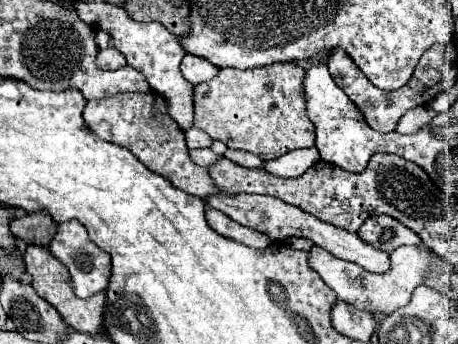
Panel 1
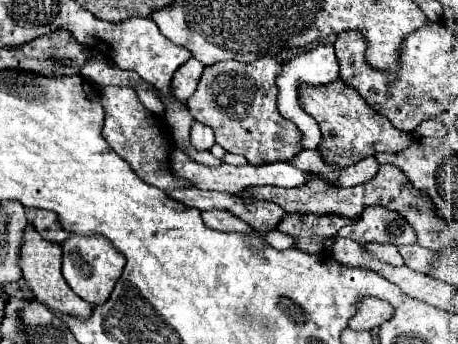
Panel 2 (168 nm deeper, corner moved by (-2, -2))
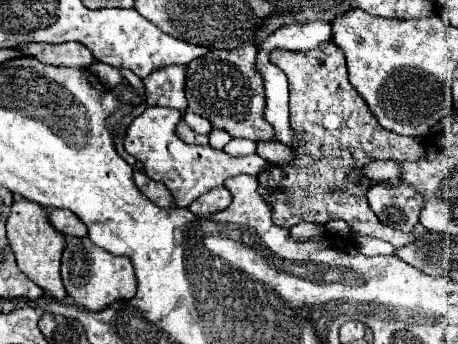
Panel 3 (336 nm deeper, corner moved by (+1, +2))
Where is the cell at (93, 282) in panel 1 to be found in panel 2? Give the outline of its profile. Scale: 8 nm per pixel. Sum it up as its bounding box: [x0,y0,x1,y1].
[61,234,125,306]

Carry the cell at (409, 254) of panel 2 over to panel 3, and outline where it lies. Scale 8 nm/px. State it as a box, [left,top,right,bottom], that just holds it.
[258,42,424,248]

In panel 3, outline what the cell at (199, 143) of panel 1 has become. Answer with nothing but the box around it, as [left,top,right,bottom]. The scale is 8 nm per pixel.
[184,112,212,136]

